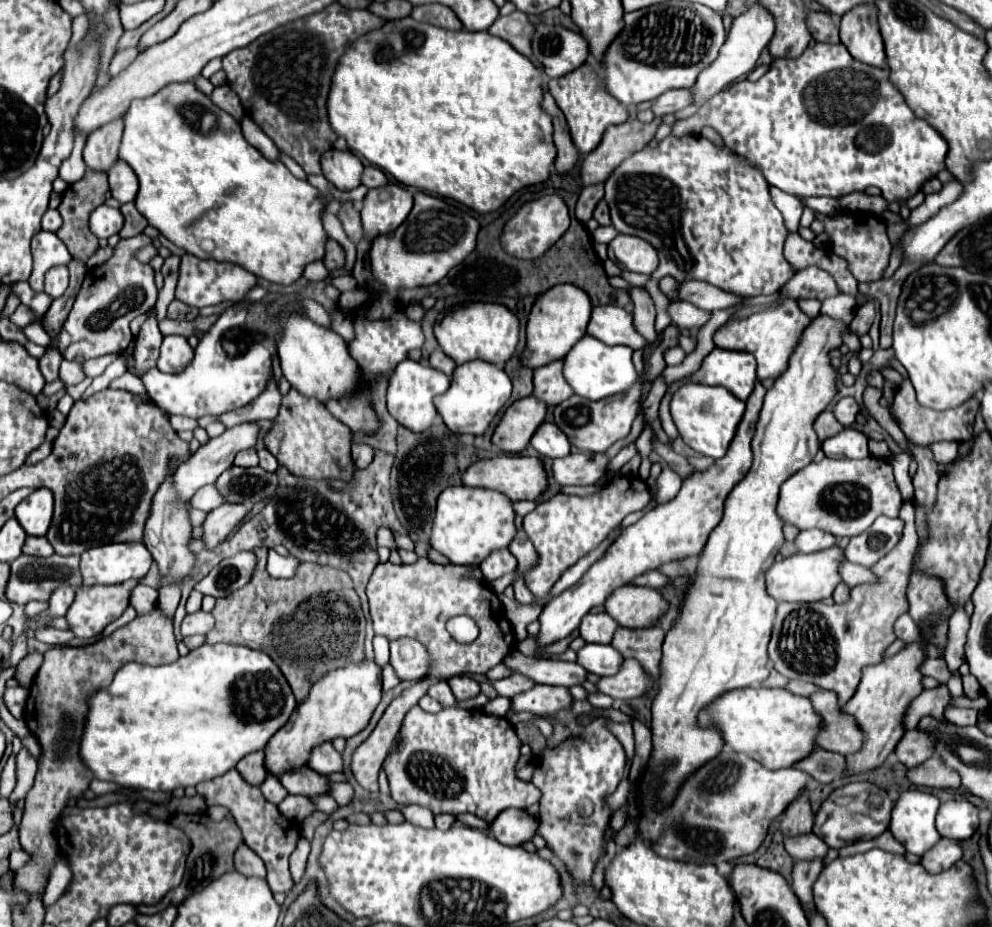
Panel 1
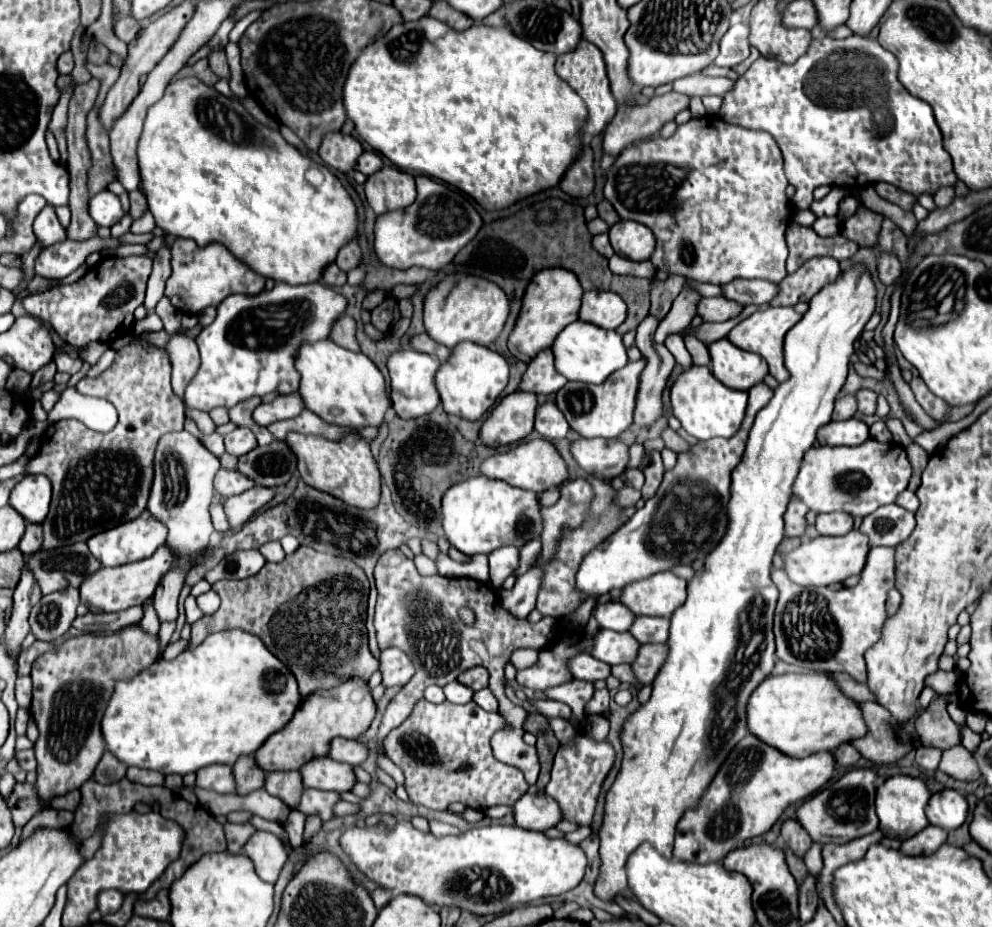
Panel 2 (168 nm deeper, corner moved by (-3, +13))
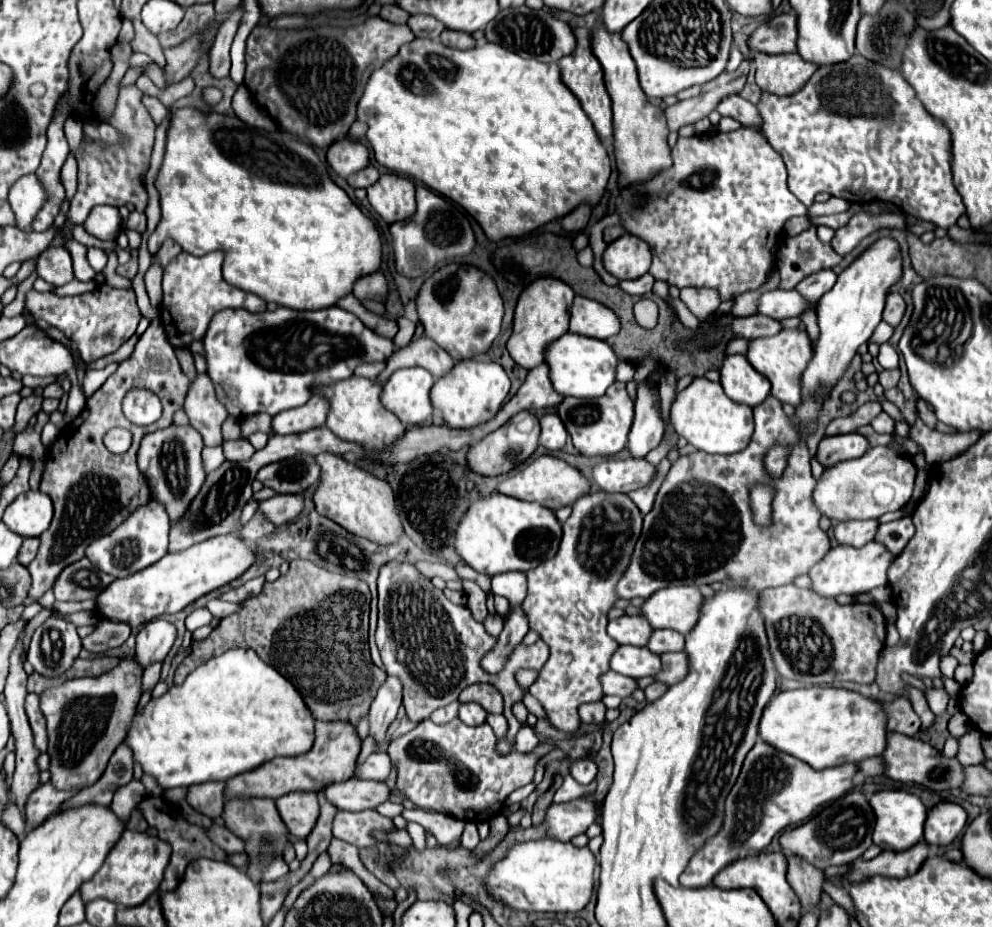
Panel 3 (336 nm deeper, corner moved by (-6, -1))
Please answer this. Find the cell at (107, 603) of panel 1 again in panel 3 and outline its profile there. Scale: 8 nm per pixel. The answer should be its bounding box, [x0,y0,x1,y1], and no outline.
[97,535,253,627]

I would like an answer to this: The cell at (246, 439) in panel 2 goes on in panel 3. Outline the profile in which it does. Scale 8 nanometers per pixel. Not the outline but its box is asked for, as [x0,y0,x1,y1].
[223,439,255,461]

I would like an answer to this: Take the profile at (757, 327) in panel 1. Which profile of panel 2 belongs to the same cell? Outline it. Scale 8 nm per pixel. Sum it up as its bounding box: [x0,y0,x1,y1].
[728,307,802,383]

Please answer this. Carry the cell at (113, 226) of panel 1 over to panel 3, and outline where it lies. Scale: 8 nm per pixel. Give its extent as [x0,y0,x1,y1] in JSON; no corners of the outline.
[83,205,121,241]

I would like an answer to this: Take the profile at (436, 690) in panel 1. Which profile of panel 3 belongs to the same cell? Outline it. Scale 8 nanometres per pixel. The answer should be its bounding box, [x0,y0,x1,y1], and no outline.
[459,703,487,725]

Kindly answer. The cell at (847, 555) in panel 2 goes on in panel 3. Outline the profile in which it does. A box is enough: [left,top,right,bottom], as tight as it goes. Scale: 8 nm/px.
[809,541,893,597]

